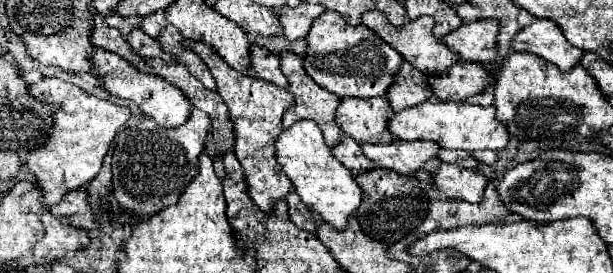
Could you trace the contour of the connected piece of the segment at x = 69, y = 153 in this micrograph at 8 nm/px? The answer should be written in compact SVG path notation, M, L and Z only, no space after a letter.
M44 77L38 83L32 83L28 87L28 93L40 103L56 105L54 123L48 131L46 141L38 149L28 151L24 157L24 165L38 181L36 187L42 191L44 205L52 207L62 199L62 195L66 195L66 191L80 189L98 175L104 155L118 129L130 119L130 109L122 109L114 103L88 95L80 87L62 79Z

